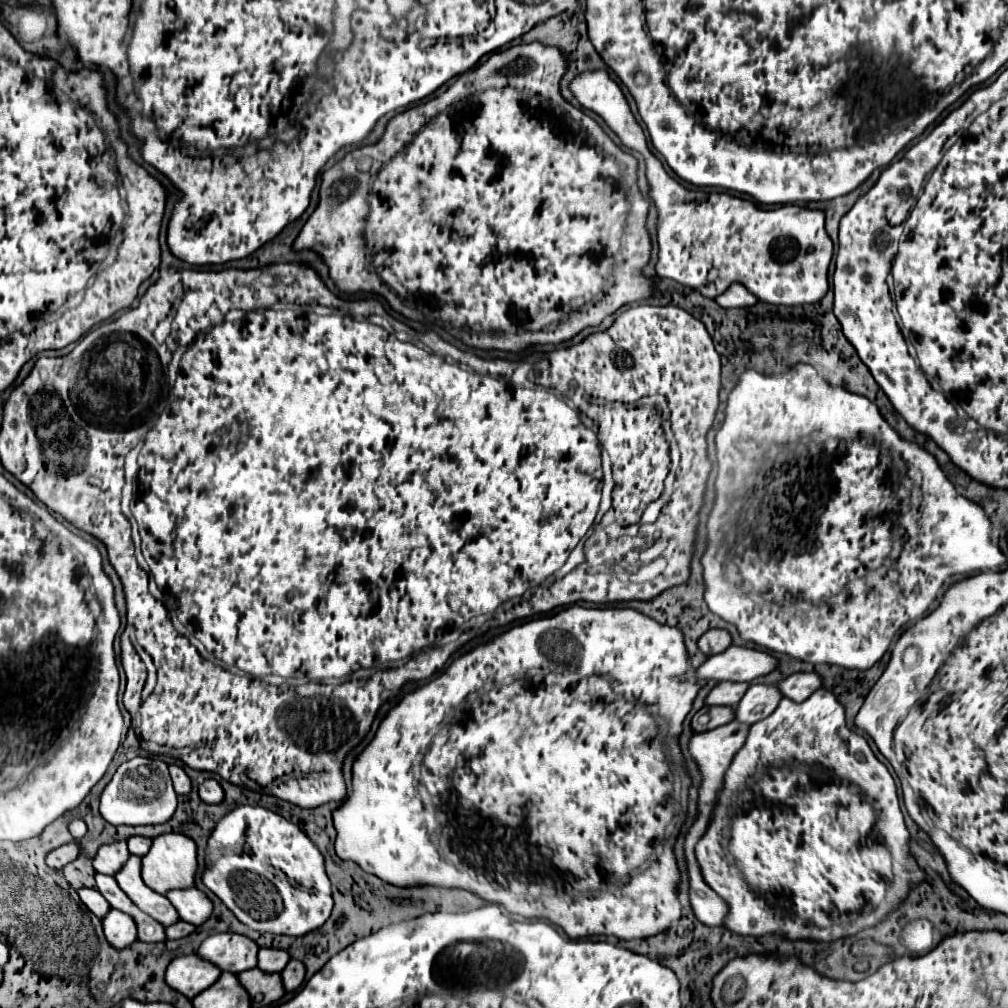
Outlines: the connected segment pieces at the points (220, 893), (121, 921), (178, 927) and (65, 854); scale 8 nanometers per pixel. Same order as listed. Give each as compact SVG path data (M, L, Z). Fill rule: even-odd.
M239 804L223 818L219 818L205 846L205 862L205 872L201 876L203 884L237 916L239 922L251 930L303 936L311 930L321 928L331 916L333 890L331 880L325 872L325 856L299 826L287 822L283 816L267 808Z
M109 910L105 914L103 930L105 930L105 938L115 948L125 948L137 940L137 928L133 918L121 910Z
M179 920L179 922L171 924L169 928L165 928L165 934L167 934L167 940L177 940L177 938L185 938L185 936L189 936L193 930L195 930L193 924Z
M65 844L65 846L59 846L59 848L51 850L45 856L45 862L47 862L49 868L61 870L65 864L69 864L69 862L75 860L75 854L79 854L79 848L75 844Z

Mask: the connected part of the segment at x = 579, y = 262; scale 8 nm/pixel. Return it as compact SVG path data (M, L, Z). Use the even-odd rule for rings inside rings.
M539 42L511 46L507 50L493 52L489 56L489 60L485 60L483 64L461 74L443 94L391 118L391 122L387 124L385 136L377 144L363 146L363 148L349 152L341 162L337 162L333 168L329 168L323 174L319 206L305 222L293 248L295 250L303 250L303 248L317 250L325 258L325 262L329 266L329 274L341 290L347 290L347 292L363 290L363 292L381 294L389 300L391 308L399 310L404 317L421 323L425 316L427 320L451 322L457 328L463 326L458 330L456 328L447 330L451 335L473 348L501 348L501 350L515 352L515 350L521 350L521 348L525 348L529 344L537 344L537 342L559 344L563 340L571 340L585 326L599 326L605 316L613 314L623 304L637 302L637 300L651 296L651 280L647 280L639 274L639 268L643 268L649 262L649 250L651 250L651 240L643 226L645 212L641 212L641 216L629 214L631 210L633 212L647 210L647 206L649 206L643 200L643 196L639 194L636 175L637 161L620 147L615 146L615 142L599 128L599 124L593 118L589 118L587 114L583 114L581 110L573 108L569 102L563 100L563 96L559 94L559 80L565 72L565 64L567 62L563 62L561 50L555 50L553 46L543 46ZM363 230L365 230L367 254L365 254Z

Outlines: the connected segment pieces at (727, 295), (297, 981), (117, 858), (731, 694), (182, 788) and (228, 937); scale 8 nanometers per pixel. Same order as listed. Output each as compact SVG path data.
M731 284L721 296L715 298L715 302L723 308L745 308L745 306L753 306L757 298L745 286Z
M289 960L289 964L281 972L281 978L283 978L283 986L285 986L287 992L297 990L301 986L303 978L305 978L305 966L303 966L303 962Z
M119 840L113 844L105 844L97 850L95 858L93 858L93 868L101 874L117 874L117 870L127 862L129 858L129 850L127 850L127 842Z
M719 682L705 698L707 706L735 706L739 698L743 698L747 690L747 684L735 684L735 682Z
M171 764L171 766L169 766L169 774L171 774L173 788L175 788L175 792L177 792L177 794L187 794L187 790L191 790L189 776L183 772L183 768L181 768L181 766Z
M223 932L205 938L197 950L197 956L215 964L219 970L239 974L257 966L257 950L259 946L247 936Z

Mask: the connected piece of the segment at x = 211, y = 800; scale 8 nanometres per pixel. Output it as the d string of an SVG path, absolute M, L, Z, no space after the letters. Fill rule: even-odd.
M207 778L199 784L199 798L207 804L219 804L223 800L223 788L213 778Z

